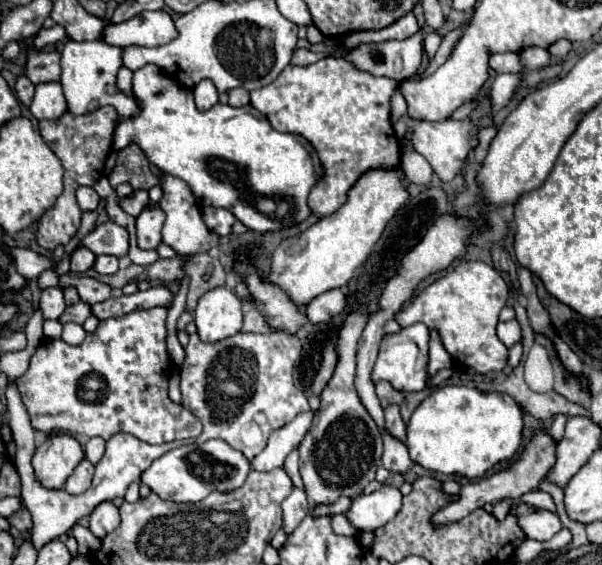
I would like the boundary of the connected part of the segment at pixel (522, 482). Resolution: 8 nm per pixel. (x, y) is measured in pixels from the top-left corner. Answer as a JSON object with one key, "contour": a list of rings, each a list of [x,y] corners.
{"contour":[[[536,430],[532,440],[524,446],[524,450],[520,452],[518,460],[512,460],[510,466],[502,468],[500,472],[494,472],[486,478],[480,478],[480,480],[474,480],[474,482],[468,482],[466,486],[462,486],[460,490],[460,498],[452,504],[448,504],[444,510],[440,510],[432,522],[436,524],[446,524],[446,522],[456,522],[460,518],[464,518],[466,514],[470,514],[472,510],[476,508],[482,508],[484,504],[494,504],[502,498],[514,498],[514,500],[520,500],[522,494],[534,490],[546,476],[548,476],[548,470],[552,470],[552,466],[556,464],[556,440],[546,432],[546,430]]]}

